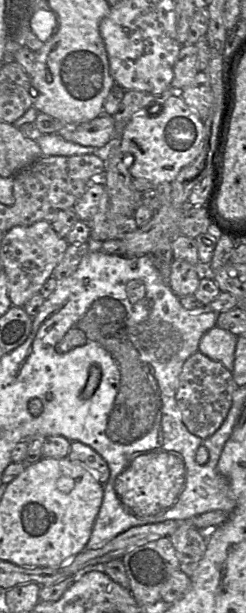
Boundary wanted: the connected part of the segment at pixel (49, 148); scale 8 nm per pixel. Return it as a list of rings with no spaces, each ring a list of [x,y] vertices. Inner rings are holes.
[[[42,134],[37,139],[44,157],[48,156],[75,156],[82,154],[94,154],[105,163],[109,156],[109,145],[103,147],[86,147],[74,142],[65,140],[59,134]]]

